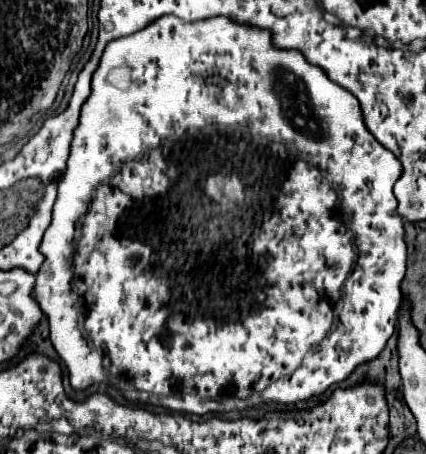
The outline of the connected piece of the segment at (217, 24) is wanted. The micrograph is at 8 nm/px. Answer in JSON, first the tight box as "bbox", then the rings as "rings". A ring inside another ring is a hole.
{"bbox":[35,16,407,416],"rings":[[[161,16],[151,26],[139,30],[139,34],[131,34],[127,38],[109,42],[99,62],[99,68],[93,74],[91,98],[83,106],[83,114],[71,144],[71,158],[67,160],[67,170],[59,180],[59,196],[53,206],[53,222],[47,228],[47,234],[43,236],[43,242],[41,242],[41,252],[45,254],[45,262],[39,270],[39,284],[35,284],[35,298],[43,314],[49,318],[49,330],[51,330],[49,338],[55,350],[59,352],[59,356],[65,360],[71,386],[75,390],[83,390],[91,384],[114,382],[121,393],[125,394],[125,398],[129,398],[131,402],[159,404],[183,414],[203,416],[209,412],[243,410],[255,404],[263,404],[267,400],[275,400],[281,404],[295,404],[311,396],[323,394],[331,384],[343,382],[359,364],[377,358],[393,334],[397,310],[401,304],[399,284],[405,276],[405,258],[407,258],[403,220],[397,214],[397,200],[393,196],[393,184],[399,180],[399,174],[401,174],[401,164],[397,162],[397,158],[389,150],[383,150],[383,146],[379,146],[373,134],[365,128],[361,110],[359,110],[359,100],[347,90],[343,90],[341,86],[335,86],[335,82],[331,82],[327,74],[323,74],[323,70],[319,70],[317,66],[311,66],[297,50],[293,52],[275,50],[271,46],[271,36],[265,30],[259,30],[253,26],[239,26],[237,22],[231,22],[229,18],[223,18],[223,16],[207,18],[199,22],[183,22],[177,16]],[[323,176],[331,182],[333,188],[335,184],[339,186],[343,208],[339,204],[335,190],[329,188],[329,182]],[[347,278],[353,278],[353,286],[357,284],[359,288],[357,286],[345,288]],[[79,296],[83,298],[81,310],[85,320],[81,318],[81,312],[77,308]],[[335,318],[339,318],[337,332],[329,332],[329,338],[325,338]],[[100,350],[105,352],[103,364],[113,376],[119,376],[119,370],[121,370],[123,374],[133,378],[139,390],[145,390],[145,392],[138,391],[134,383],[126,377],[120,376],[113,380],[102,365]]]}

